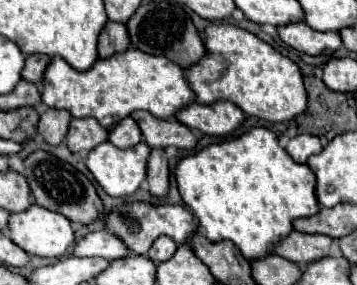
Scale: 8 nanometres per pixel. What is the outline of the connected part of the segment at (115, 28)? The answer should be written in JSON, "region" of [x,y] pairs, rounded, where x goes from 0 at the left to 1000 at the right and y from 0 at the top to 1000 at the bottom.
{"region":[[[303,74],[275,130],[275,200],[308,200],[319,179],[353,179],[364,144],[353,144],[353,88]]]}

